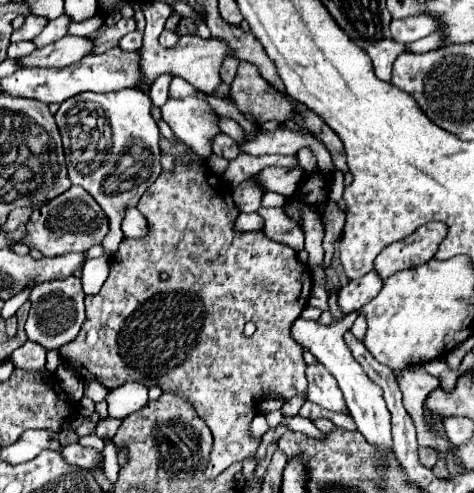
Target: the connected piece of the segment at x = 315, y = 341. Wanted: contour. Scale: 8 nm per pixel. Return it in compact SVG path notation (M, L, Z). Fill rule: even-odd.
M352 312L352 314L346 314L344 318L344 324L336 324L332 322L330 326L322 326L318 322L310 322L310 320L304 320L304 318L298 318L294 324L292 324L292 336L304 344L306 350L310 350L320 364L324 364L328 368L328 372L338 380L338 386L340 390L344 392L344 398L346 398L346 406L358 426L358 432L364 434L364 438L378 446L380 450L390 450L392 448L392 438L390 438L390 412L380 396L380 388L364 374L364 370L360 368L360 364L352 358L352 354L348 352L348 346L344 344L344 328L350 328L354 324L354 320L358 318L358 312Z

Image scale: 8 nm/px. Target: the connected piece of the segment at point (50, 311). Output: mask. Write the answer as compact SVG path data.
M50 280L44 284L36 284L30 294L30 314L26 320L28 340L42 344L46 350L58 350L62 344L76 338L82 322L84 322L84 292L80 282L68 280Z

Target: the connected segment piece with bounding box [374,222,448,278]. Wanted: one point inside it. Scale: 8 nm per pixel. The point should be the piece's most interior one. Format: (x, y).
(417, 248)

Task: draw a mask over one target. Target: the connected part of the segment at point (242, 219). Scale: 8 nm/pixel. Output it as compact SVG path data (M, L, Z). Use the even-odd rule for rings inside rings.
M252 212L252 214L240 214L234 222L236 232L248 232L248 230L260 230L262 228L262 218Z

